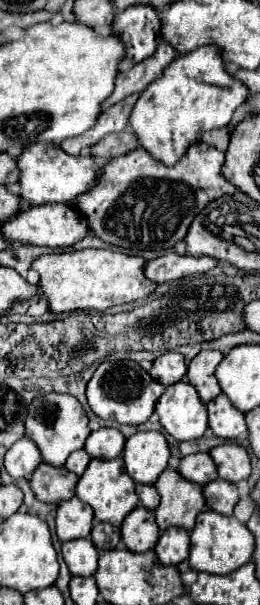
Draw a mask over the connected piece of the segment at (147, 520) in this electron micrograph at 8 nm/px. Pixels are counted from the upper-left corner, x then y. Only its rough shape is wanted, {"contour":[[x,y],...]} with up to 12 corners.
{"contour":[[136,507],[122,523],[130,551],[150,551],[160,529],[154,511]]}

